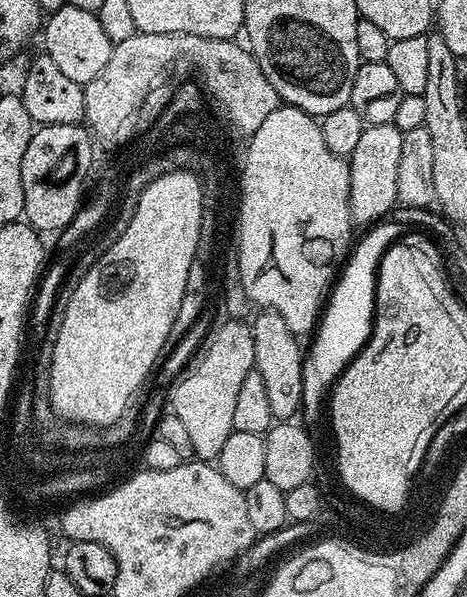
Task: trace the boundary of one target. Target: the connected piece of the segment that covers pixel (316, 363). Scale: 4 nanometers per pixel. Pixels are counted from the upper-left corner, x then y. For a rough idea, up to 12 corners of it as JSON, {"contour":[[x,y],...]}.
{"contour":[[385,220],[328,295],[307,354],[312,385],[332,387],[369,341],[375,275],[403,227]]}

